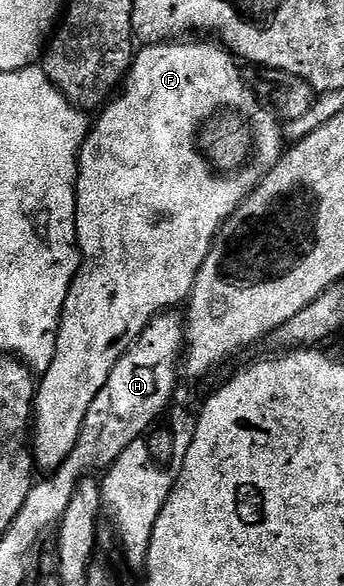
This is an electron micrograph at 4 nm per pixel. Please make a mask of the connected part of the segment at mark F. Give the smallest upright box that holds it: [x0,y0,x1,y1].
[31,42,283,470]

